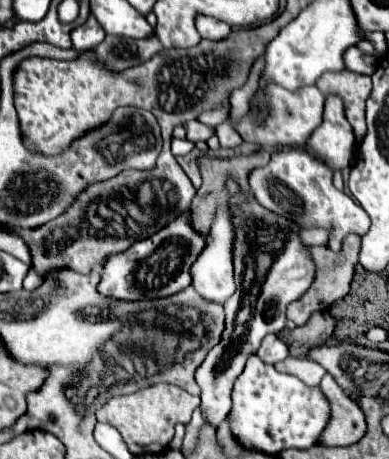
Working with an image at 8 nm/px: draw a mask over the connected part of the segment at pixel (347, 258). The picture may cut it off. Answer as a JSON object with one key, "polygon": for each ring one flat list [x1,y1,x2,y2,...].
{"polygon":[[356,233,346,235,344,241,342,241,342,249,338,253,330,251,328,247,310,247,310,253,316,261,316,281,312,283,312,287,308,289,308,293,300,301,294,301,292,305,288,305,288,319,294,321,296,325,306,325,306,321,310,319,310,315,314,311,328,309,334,301,342,299,348,293,350,281,352,281,352,275,354,275,354,265,358,263,360,235,356,235]]}

